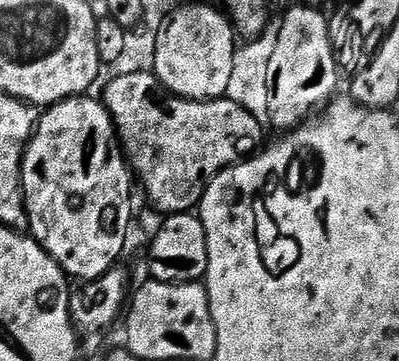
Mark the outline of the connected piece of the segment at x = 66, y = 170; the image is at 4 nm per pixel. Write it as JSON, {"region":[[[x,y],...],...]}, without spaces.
{"region":[[[84,94],[50,105],[40,115],[23,154],[22,177],[30,235],[63,267],[68,277],[75,279],[76,276],[79,282],[96,280],[116,267],[118,260],[115,259],[122,254],[127,244],[127,231],[131,228],[133,173],[102,99]]]}

